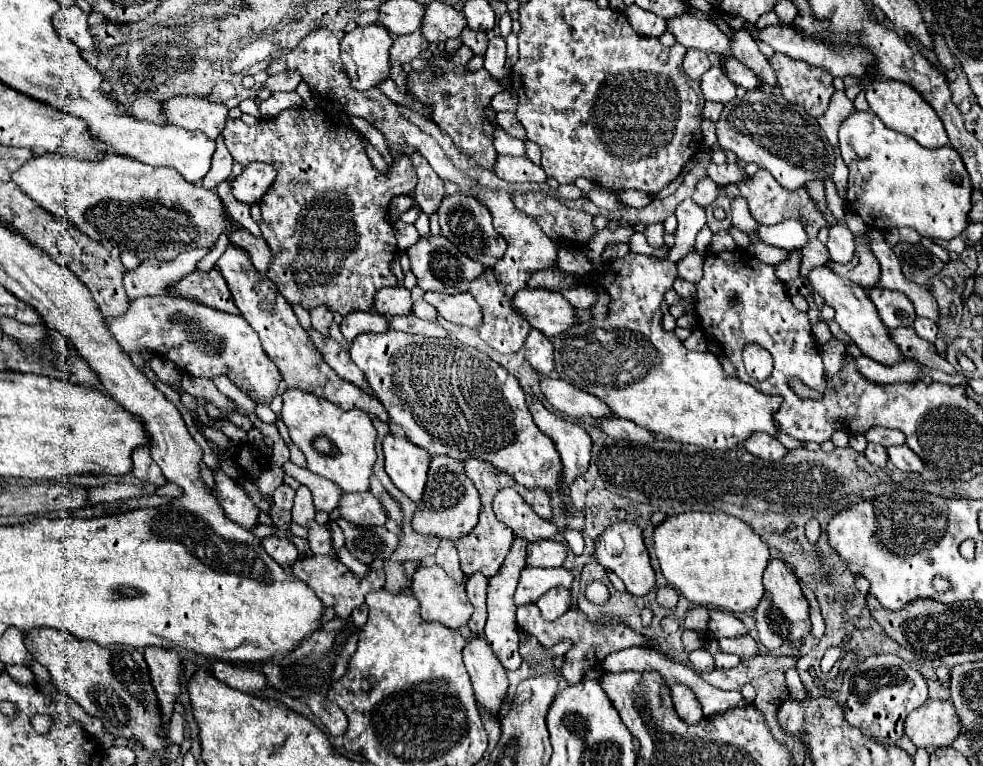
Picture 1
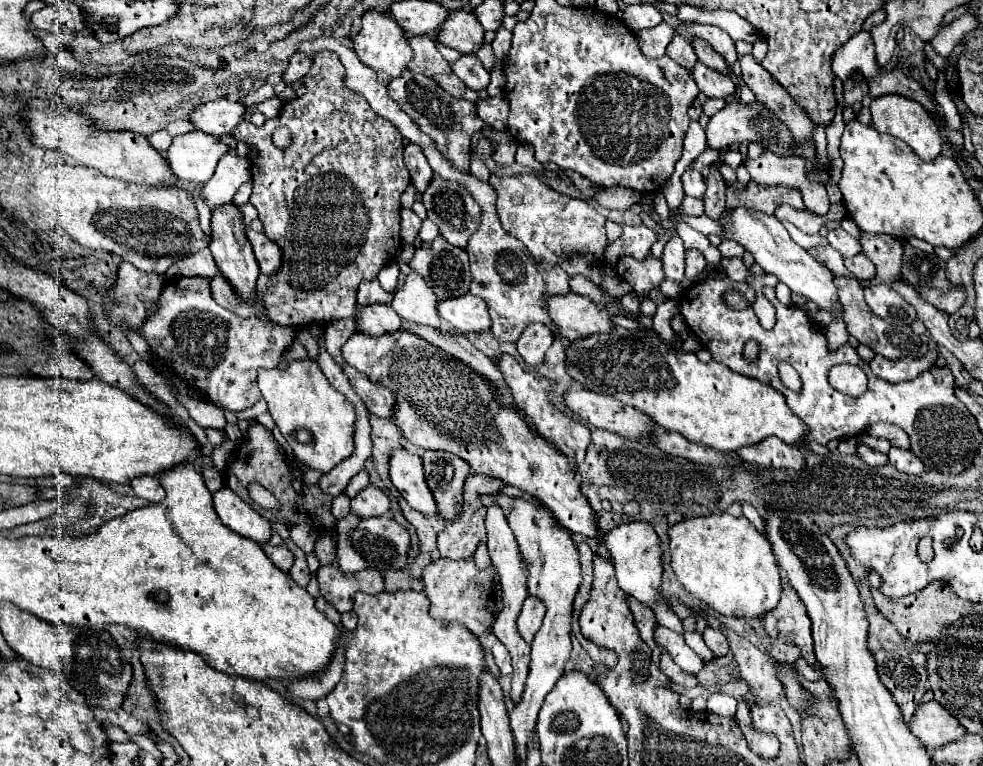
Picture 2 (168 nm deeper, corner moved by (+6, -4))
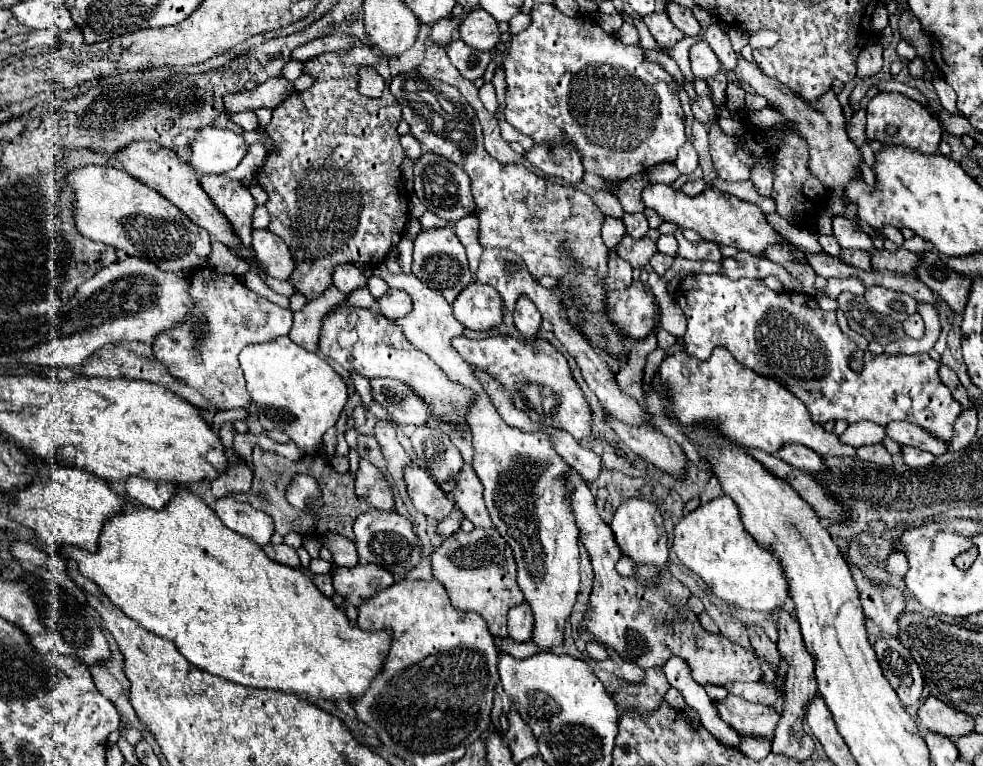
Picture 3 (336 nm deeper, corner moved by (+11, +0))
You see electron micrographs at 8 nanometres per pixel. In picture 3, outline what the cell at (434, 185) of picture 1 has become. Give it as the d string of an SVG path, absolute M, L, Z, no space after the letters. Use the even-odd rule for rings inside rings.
M403 134L401 136L401 146L403 146L403 150L405 150L405 154L409 156L409 158L419 158L419 154L423 152L421 150L421 144L415 140L415 136L413 134Z

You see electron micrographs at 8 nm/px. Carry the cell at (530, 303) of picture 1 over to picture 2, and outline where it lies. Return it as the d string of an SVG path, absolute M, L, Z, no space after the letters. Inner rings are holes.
M572 292L548 298L546 310L552 320L552 334L560 340L576 340L612 330L612 316L606 310L600 310L598 304Z

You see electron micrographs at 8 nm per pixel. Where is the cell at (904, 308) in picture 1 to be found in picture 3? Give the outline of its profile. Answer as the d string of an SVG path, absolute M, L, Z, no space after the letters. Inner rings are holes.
M869 286L865 290L865 300L869 306L881 314L887 314L899 322L915 314L917 310L917 300L911 298L909 294L903 292L893 292L893 290L883 290L881 286Z

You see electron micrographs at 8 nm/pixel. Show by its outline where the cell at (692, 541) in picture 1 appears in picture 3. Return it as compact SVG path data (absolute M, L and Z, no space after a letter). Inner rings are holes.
M727 496L701 504L689 516L681 518L675 526L673 550L689 570L705 580L713 594L729 604L737 604L745 610L773 612L783 608L789 598L781 562L745 530L739 522L739 508Z

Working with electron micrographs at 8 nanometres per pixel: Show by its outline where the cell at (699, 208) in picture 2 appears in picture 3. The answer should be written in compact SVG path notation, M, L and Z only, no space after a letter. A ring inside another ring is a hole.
M699 178L699 180L689 180L689 182L685 182L683 184L683 192L687 194L687 196L695 196L695 194L699 194L699 192L703 192L707 188L707 184L705 184L705 180L703 178Z

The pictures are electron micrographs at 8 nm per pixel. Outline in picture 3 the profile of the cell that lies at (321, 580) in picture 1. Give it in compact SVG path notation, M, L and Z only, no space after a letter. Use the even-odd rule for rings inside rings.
M357 564L355 568L335 568L333 570L333 586L345 600L361 606L367 598L373 598L377 592L389 588L395 582L393 574L375 564Z

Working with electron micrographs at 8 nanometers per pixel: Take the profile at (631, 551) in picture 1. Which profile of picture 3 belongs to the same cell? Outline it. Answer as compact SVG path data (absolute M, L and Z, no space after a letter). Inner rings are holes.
M637 496L637 498L629 498L625 502L621 502L621 506L617 508L613 520L611 520L611 530L615 534L617 544L621 546L623 554L633 558L639 564L637 570L637 578L645 584L655 584L657 582L657 574L661 572L661 566L665 566L667 562L667 532L663 526L663 516L659 512L659 508Z

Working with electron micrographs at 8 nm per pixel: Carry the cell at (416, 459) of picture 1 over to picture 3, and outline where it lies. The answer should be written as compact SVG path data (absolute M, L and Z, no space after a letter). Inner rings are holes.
M409 466L405 474L407 492L419 512L429 518L443 520L451 514L455 502L433 482L433 478L419 466Z

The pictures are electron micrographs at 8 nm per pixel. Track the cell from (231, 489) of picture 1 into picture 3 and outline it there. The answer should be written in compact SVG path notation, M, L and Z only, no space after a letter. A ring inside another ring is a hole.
M233 498L215 500L215 512L227 528L251 538L259 546L267 546L275 534L271 516Z

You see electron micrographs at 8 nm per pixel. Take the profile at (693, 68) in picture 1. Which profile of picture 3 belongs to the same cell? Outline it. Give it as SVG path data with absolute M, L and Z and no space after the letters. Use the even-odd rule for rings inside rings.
M655 10L653 14L645 16L643 22L647 24L649 32L653 34L653 38L663 46L663 48L671 48L675 46L685 34L681 30L677 30L673 26L673 22L667 18L667 14L663 10Z

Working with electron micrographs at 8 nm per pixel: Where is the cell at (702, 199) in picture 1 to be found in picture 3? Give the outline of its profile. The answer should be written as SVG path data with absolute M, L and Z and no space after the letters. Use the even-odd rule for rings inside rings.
M685 142L685 146L679 150L675 164L681 174L691 174L699 166L699 158L697 158L697 152L691 142Z

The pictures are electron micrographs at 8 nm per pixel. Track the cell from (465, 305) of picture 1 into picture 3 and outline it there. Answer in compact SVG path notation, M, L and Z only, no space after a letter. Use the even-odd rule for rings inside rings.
M471 282L453 302L453 310L469 330L489 330L503 324L503 300L489 284Z

